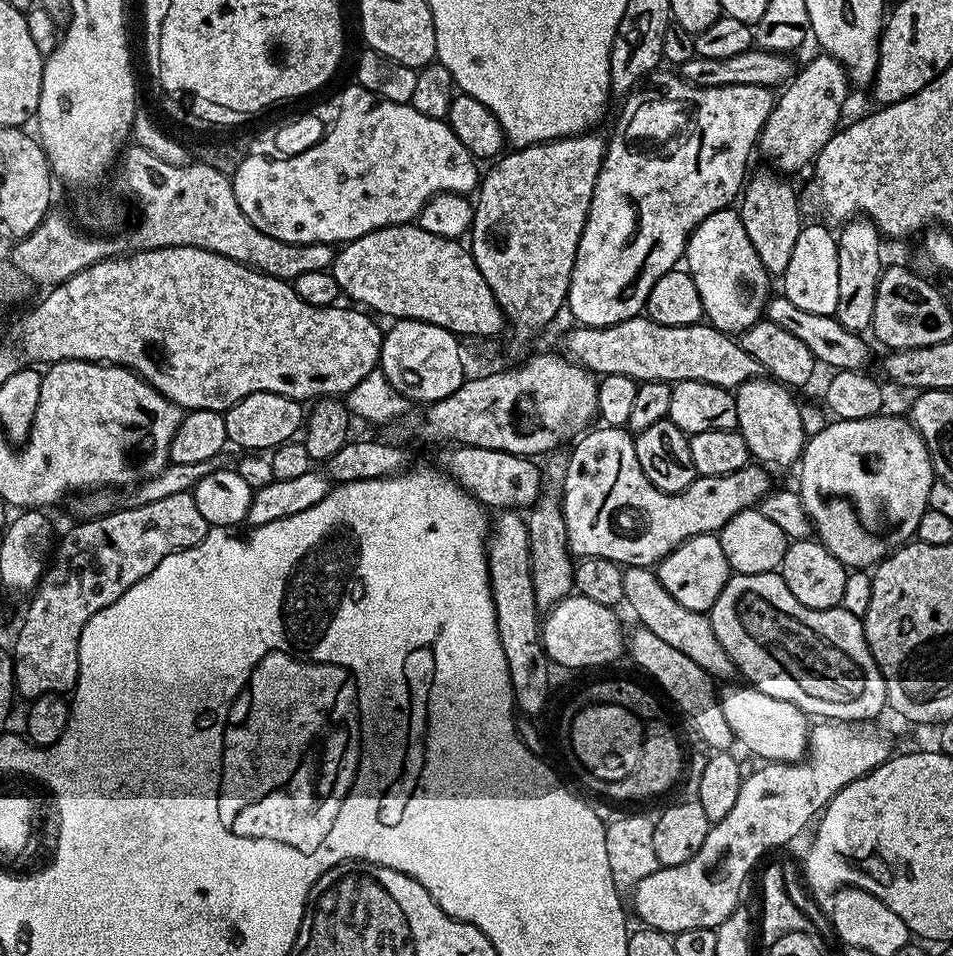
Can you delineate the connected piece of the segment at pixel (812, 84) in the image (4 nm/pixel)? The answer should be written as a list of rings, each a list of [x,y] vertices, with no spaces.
[[[819,54],[805,68],[801,67],[791,82],[779,93],[771,114],[760,131],[758,152],[772,159],[771,167],[781,174],[800,172],[811,165],[817,154],[841,127],[840,115],[848,100],[850,81],[844,67],[833,57]]]

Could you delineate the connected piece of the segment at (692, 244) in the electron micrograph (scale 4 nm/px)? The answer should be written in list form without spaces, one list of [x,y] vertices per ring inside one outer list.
[[[735,207],[723,208],[702,220],[688,236],[684,260],[694,286],[698,286],[698,298],[702,298],[707,323],[719,332],[729,334],[745,332],[750,326],[760,323],[774,280],[766,266],[762,266],[762,258],[758,258]]]

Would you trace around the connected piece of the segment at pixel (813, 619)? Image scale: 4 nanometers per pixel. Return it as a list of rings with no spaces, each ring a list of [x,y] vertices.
[[[779,571],[767,572],[766,574],[729,575],[726,586],[722,586],[722,594],[718,594],[718,602],[714,602],[710,619],[714,626],[714,634],[718,634],[718,642],[722,642],[726,654],[730,654],[735,671],[741,672],[748,679],[745,681],[762,694],[770,694],[770,698],[782,698],[786,702],[794,702],[794,706],[798,706],[808,713],[809,717],[823,718],[824,720],[872,722],[877,719],[875,716],[880,711],[885,711],[888,708],[886,682],[880,672],[878,662],[874,662],[874,654],[870,654],[870,646],[866,642],[866,634],[864,633],[863,619],[850,614],[845,608],[839,606],[826,610],[814,610],[810,606],[802,606],[802,602],[798,602],[798,598],[794,598],[794,594],[790,594],[790,586],[786,586],[786,582],[780,577]]]

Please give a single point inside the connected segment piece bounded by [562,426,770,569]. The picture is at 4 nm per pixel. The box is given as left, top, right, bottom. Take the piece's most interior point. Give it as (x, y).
(611, 510)

